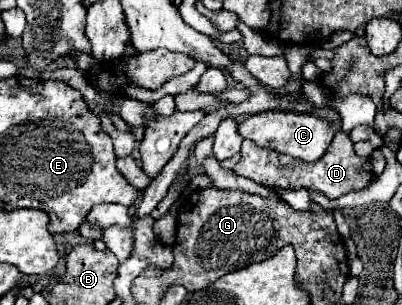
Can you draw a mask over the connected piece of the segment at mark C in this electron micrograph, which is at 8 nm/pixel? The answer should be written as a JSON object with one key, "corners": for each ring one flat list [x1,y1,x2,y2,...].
{"corners":[[271,111,271,113,259,113,259,115,251,115,251,117,243,119,239,123,237,131,243,139,250,139,260,147,270,148,307,162,313,162,321,158,327,151,335,133,341,131,341,125,337,121,325,121,315,115]]}

